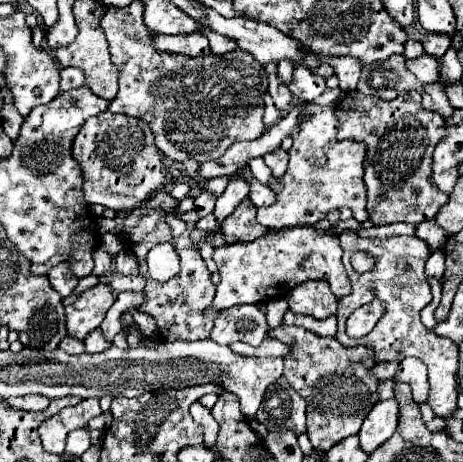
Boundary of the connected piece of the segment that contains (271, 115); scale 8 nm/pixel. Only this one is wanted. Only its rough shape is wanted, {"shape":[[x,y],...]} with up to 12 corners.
{"shape":[[270,95],[264,97],[264,123],[272,127],[282,113],[272,103]]}

